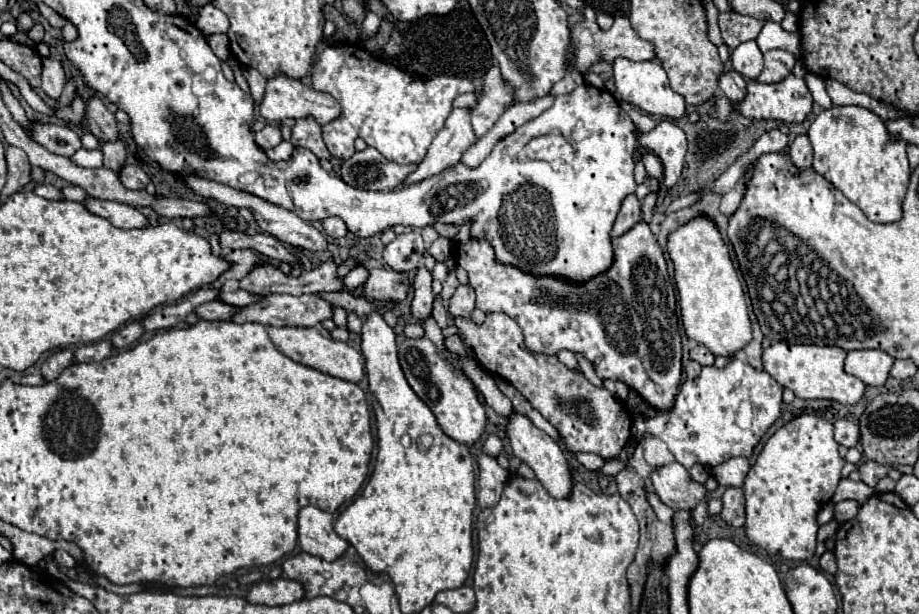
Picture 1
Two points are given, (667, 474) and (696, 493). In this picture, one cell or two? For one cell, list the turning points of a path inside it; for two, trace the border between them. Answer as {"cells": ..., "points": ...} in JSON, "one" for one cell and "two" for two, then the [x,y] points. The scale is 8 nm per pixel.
{"cells":"one","points":[[682,487]]}

